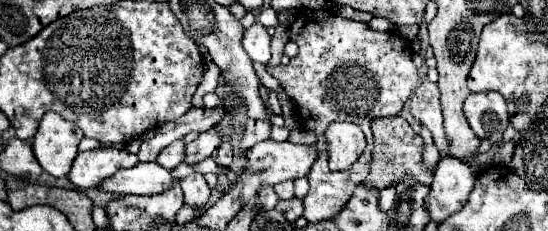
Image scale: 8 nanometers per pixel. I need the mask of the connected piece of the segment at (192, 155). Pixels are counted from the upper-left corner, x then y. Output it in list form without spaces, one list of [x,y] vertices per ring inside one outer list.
[[[216,130],[202,132],[194,142],[186,144],[184,162],[190,164],[190,166],[194,166],[194,164],[206,160],[208,156],[212,156],[212,152],[218,148],[220,142],[222,142],[222,132],[216,132]]]

